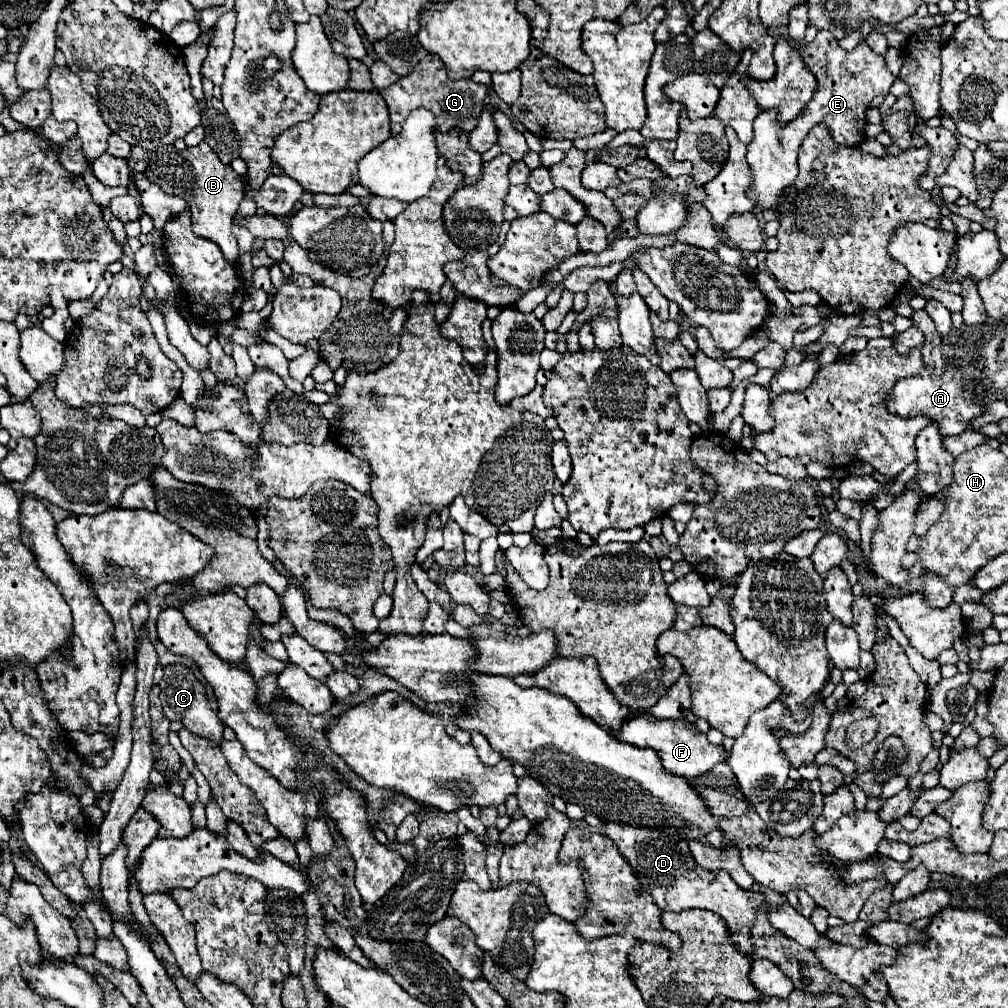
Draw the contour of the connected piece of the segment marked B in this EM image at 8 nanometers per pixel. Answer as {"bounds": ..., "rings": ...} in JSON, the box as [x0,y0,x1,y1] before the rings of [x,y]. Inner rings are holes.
{"bounds":[125,141,245,261],"rings":[[[205,141],[199,143],[197,147],[185,147],[181,151],[177,151],[173,145],[159,147],[155,151],[135,145],[131,147],[131,155],[125,161],[131,169],[143,173],[147,179],[159,185],[165,193],[169,191],[171,195],[177,195],[187,201],[191,211],[191,221],[193,221],[193,233],[197,237],[205,237],[217,243],[229,261],[235,261],[239,257],[237,239],[231,233],[231,223],[245,195],[243,177],[239,177],[231,169],[231,165],[223,165],[217,153]]]}

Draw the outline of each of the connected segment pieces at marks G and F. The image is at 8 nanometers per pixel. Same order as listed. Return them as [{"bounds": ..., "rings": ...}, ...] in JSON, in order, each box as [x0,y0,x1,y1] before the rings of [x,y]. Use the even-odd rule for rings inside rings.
[{"bounds":[379,55,487,133],"rings":[[[427,55],[415,65],[415,69],[409,75],[405,75],[397,83],[381,89],[379,93],[385,99],[387,109],[389,109],[391,133],[399,133],[399,129],[403,127],[411,109],[419,109],[419,107],[429,109],[435,115],[435,119],[437,119],[435,127],[439,131],[461,129],[465,133],[471,133],[477,127],[477,121],[481,117],[481,107],[483,107],[483,99],[487,95],[487,89],[485,89],[485,85],[475,83],[471,79],[451,81],[447,77],[447,71],[445,71],[443,63],[439,61],[439,57]]]},{"bounds":[611,713,725,779],"rings":[[[633,713],[623,721],[619,731],[611,731],[611,735],[617,741],[635,745],[635,747],[649,747],[653,749],[663,769],[667,769],[671,775],[679,775],[685,779],[697,777],[699,773],[705,773],[707,769],[715,767],[719,761],[725,761],[725,751],[721,745],[711,745],[705,737],[705,733],[699,733],[693,723],[687,719],[657,719],[651,713]]]}]

